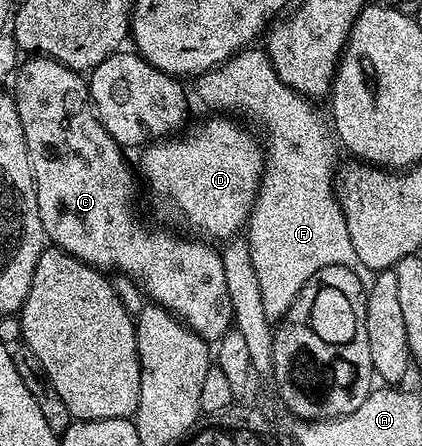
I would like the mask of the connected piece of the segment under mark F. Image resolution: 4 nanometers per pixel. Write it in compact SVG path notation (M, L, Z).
M257 47L239 51L220 66L198 75L194 82L196 96L205 105L212 106L215 109L212 111L226 112L240 119L248 118L243 120L248 123L256 121L265 127L263 176L254 208L251 210L251 217L245 227L245 237L249 244L249 252L253 256L253 268L257 273L257 282L261 289L261 304L264 307L265 318L277 324L287 314L309 276L313 276L314 272L321 268L352 267L366 292L373 288L376 271L359 262L356 249L353 248L353 242L349 237L344 212L334 189L337 146L328 125L326 128L314 108L316 105L310 99L280 80L272 66L271 58L262 47Z

